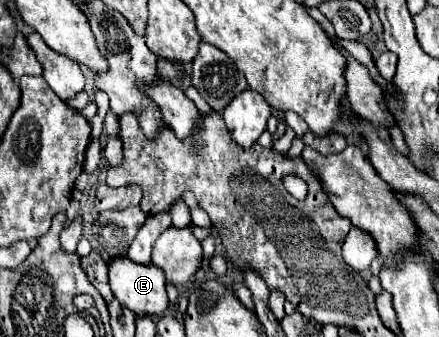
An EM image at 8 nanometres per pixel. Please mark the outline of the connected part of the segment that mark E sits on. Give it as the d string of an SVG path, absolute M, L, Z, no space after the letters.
M112 258L108 264L108 284L112 294L120 300L122 306L130 308L138 316L162 316L168 308L168 296L166 296L166 280L164 272L160 272L154 264L138 264L130 258Z

